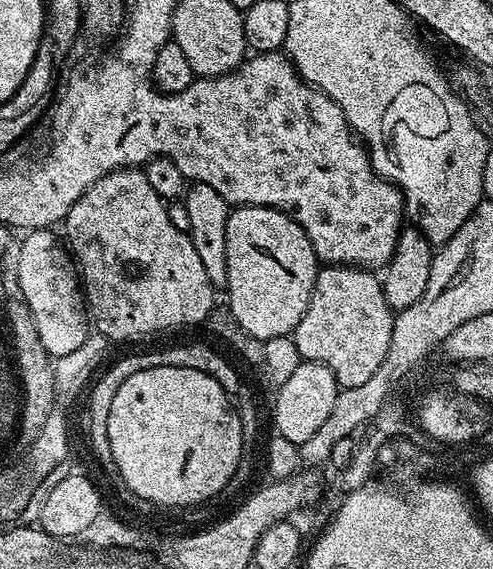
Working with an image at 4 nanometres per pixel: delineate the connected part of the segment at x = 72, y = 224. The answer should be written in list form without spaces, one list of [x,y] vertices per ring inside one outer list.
[[[132,167],[114,169],[97,179],[97,183],[93,183],[93,187],[89,187],[89,191],[85,191],[69,211],[65,241],[81,278],[89,317],[94,328],[112,342],[143,337],[146,333],[163,333],[166,329],[179,329],[198,321],[200,324],[206,322],[212,309],[216,308],[217,293],[209,283],[209,275],[205,275],[201,258],[190,236],[173,227],[167,208],[163,198],[149,187],[146,172]]]

